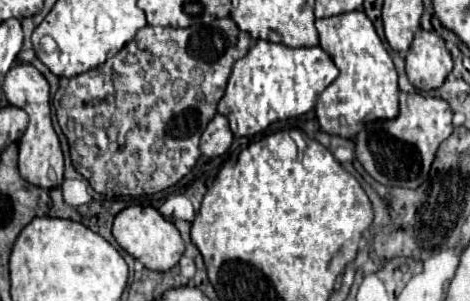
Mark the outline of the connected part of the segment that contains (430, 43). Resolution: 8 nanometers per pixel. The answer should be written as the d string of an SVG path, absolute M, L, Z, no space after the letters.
M419 29L405 57L407 77L421 91L433 91L443 85L453 69L451 53L443 39L431 31Z

